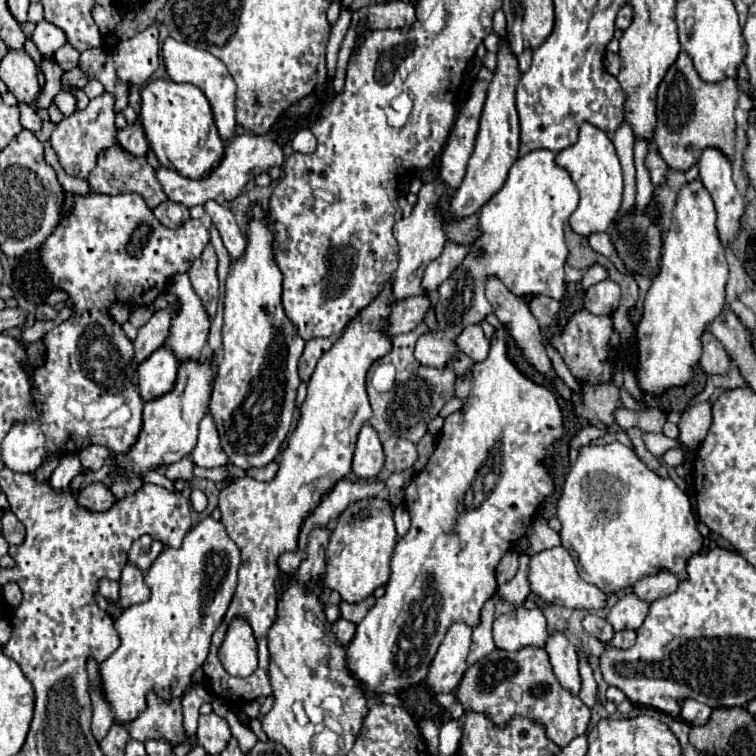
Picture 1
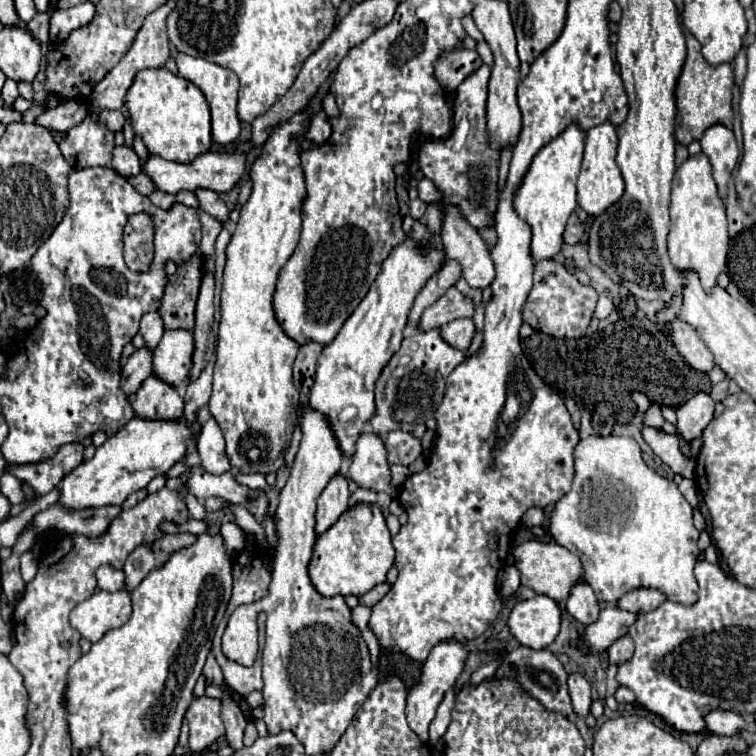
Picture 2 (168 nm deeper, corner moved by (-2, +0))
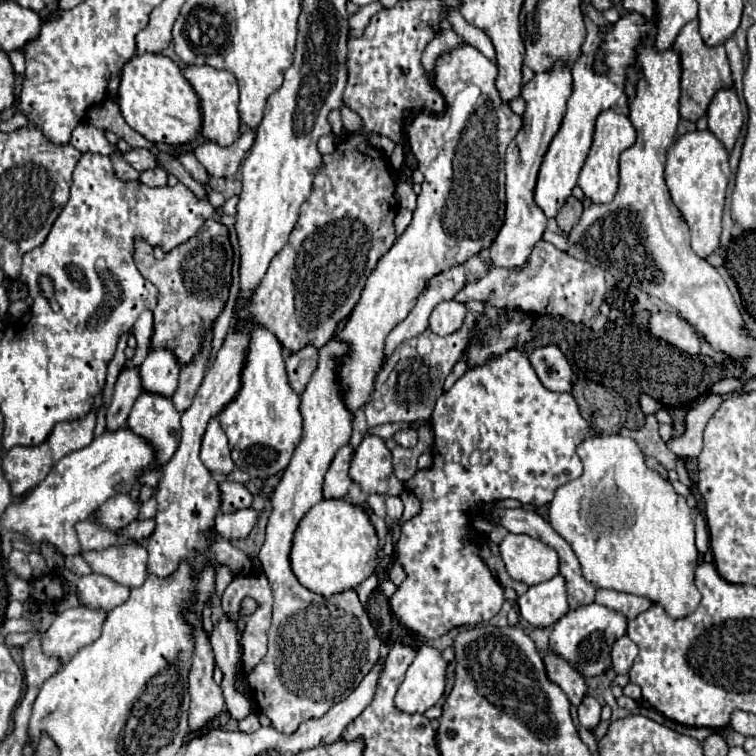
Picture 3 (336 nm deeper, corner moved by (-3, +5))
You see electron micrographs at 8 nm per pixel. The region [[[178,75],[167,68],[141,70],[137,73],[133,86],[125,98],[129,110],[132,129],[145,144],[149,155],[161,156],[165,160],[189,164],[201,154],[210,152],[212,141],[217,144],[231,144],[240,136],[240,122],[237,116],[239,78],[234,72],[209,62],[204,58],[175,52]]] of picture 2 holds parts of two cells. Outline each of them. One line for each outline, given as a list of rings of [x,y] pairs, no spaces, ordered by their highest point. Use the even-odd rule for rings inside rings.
[[[175,52],[175,56],[176,66],[179,71],[178,76],[193,82],[203,92],[209,103],[212,141],[222,145],[231,144],[233,141],[236,141],[240,136],[241,122],[237,116],[238,93],[240,89],[237,75],[231,70],[215,64],[215,62],[204,60],[204,58],[189,56],[189,54],[184,52]]]
[[[167,68],[141,70],[125,98],[132,129],[145,144],[149,155],[189,164],[210,152],[212,144],[210,106],[193,82],[173,74]]]

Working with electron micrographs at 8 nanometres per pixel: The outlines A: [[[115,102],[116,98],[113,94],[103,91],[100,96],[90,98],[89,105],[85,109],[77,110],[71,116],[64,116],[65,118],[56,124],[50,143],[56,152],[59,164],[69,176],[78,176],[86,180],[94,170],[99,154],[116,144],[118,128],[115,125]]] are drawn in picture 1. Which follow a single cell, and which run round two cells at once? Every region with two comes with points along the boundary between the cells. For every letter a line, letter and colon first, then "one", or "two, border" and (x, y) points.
A: one

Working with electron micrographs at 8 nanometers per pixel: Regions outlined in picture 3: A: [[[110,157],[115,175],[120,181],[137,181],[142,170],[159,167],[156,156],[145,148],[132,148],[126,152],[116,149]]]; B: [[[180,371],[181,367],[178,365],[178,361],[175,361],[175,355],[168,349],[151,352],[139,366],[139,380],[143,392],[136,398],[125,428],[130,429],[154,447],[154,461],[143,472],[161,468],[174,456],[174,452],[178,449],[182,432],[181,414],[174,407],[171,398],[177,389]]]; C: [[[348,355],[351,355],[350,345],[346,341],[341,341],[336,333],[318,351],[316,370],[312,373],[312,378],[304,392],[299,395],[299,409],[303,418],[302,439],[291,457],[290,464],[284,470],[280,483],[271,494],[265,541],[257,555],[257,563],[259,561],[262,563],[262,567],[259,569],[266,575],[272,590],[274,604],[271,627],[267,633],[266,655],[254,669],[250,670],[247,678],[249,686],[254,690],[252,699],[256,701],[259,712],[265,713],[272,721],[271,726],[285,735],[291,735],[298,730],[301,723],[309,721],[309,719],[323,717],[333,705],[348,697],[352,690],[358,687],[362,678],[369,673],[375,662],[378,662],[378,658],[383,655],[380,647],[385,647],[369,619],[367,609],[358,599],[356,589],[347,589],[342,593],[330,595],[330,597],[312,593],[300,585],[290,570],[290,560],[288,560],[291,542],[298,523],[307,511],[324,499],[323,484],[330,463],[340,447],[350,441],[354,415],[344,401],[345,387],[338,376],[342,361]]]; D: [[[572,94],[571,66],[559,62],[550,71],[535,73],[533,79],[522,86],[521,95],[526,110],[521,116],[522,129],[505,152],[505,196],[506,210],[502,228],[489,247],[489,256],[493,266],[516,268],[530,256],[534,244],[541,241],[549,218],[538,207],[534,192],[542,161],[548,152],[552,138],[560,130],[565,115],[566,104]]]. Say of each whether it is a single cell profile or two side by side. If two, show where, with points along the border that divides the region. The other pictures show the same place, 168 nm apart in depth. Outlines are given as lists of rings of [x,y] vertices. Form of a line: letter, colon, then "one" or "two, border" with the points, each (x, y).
A: two, border (121, 152), (119, 154), (121, 157), (139, 173)
B: two, border (143, 392), (151, 392), (170, 398)
C: one
D: one

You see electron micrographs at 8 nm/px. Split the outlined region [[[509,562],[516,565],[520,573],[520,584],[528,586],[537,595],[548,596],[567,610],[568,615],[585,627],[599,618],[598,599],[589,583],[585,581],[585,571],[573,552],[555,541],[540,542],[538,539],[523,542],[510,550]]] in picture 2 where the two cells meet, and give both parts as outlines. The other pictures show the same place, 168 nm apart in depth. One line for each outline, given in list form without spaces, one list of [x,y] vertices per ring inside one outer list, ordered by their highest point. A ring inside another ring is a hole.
[[[535,539],[513,546],[510,550],[509,562],[517,566],[520,573],[520,584],[528,586],[537,595],[552,598],[561,607],[566,602],[566,598],[569,598],[573,586],[585,581],[581,559],[555,541],[540,542]]]
[[[587,581],[573,586],[562,607],[571,618],[578,620],[585,627],[597,622],[600,614],[598,599]]]

